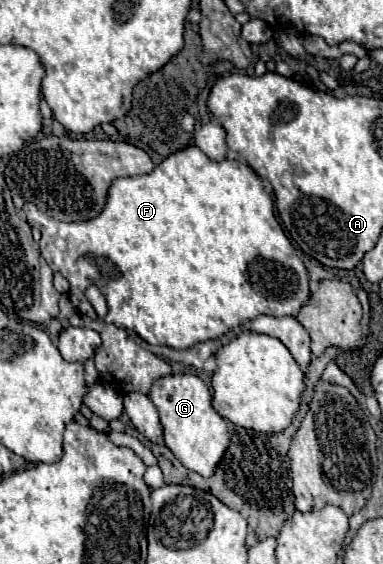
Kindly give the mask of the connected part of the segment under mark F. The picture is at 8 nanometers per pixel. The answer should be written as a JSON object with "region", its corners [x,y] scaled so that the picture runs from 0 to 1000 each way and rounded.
{"region":[[[512,259],[460,266],[454,273],[428,280],[397,305],[386,305],[376,312],[303,316],[287,326],[277,362],[272,362],[266,376],[251,387],[214,390],[214,394],[162,394],[162,390],[131,387],[110,372],[99,372],[89,362],[63,362],[57,372],[68,379],[73,397],[110,411],[104,443],[110,443],[115,461],[125,465],[125,472],[141,482],[157,482],[183,500],[183,535],[193,539],[193,546],[204,543],[204,535],[193,535],[193,521],[209,521],[204,514],[214,514],[214,525],[219,525],[225,507],[245,504],[245,507],[261,511],[261,518],[272,521],[272,528],[282,535],[282,557],[277,557],[272,567],[308,578],[308,582],[350,585],[386,610],[433,610],[444,617],[496,617],[496,613],[507,613],[517,606],[569,599],[585,589],[606,585],[611,578],[627,578],[637,567],[663,567],[674,557],[768,560],[783,550],[783,543],[799,539],[799,528],[809,525],[809,518],[804,518],[804,482],[799,482],[783,454],[773,450],[768,436],[752,429],[742,408],[731,404],[731,397],[726,397],[726,390],[715,383],[710,351],[689,337],[684,319],[668,312],[668,305],[648,291],[637,291],[627,284],[559,287],[527,266],[517,266]]]}

